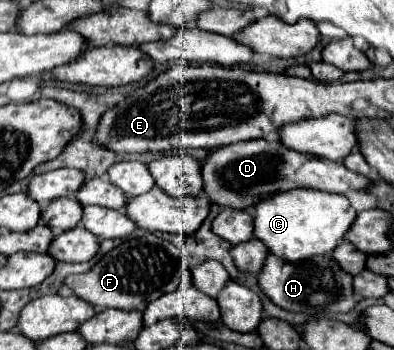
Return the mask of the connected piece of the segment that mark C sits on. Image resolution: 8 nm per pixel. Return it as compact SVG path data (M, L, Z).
M293 189L277 193L269 199L261 199L253 207L253 235L267 245L269 253L285 261L301 261L315 255L329 255L343 239L347 227L351 227L355 215L357 213L345 195Z

